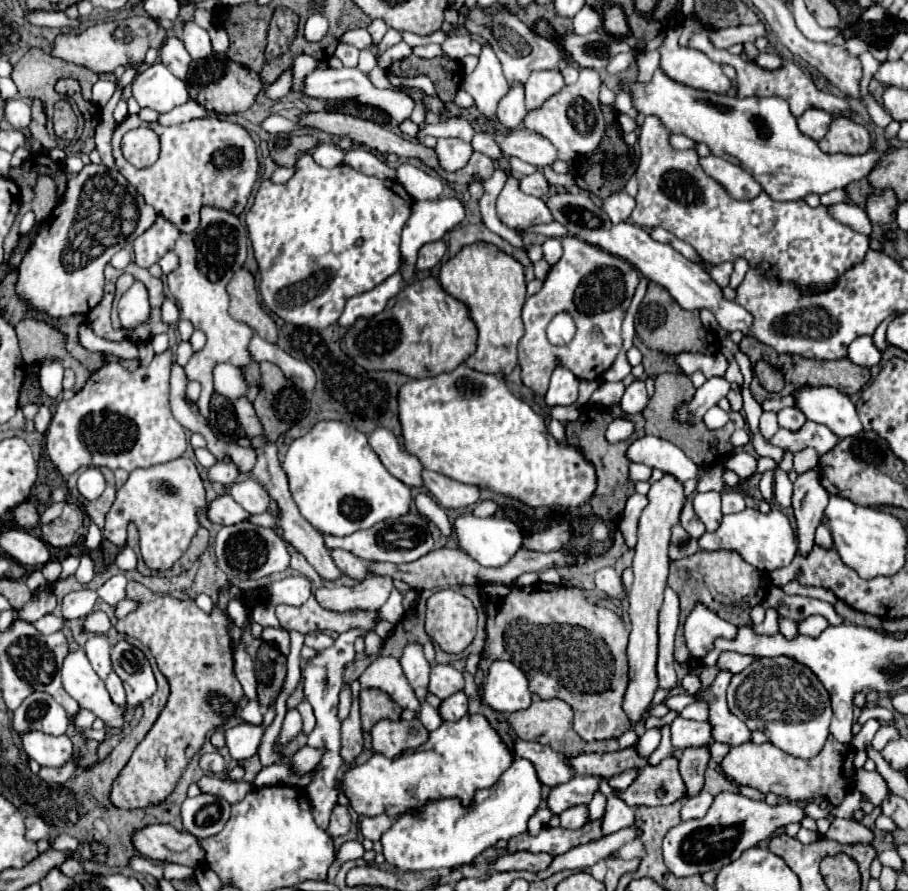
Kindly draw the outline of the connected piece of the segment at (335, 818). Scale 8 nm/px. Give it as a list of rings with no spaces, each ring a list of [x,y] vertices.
[[[334,806],[332,816],[330,816],[328,834],[332,838],[344,836],[350,830],[350,824],[352,824],[352,818],[350,818],[350,812],[348,812],[348,806]]]

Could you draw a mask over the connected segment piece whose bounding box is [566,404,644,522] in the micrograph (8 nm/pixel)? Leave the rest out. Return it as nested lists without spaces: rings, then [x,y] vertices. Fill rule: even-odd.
[[[586,404],[582,408],[582,414],[576,422],[568,422],[566,424],[566,442],[578,450],[582,450],[582,456],[586,458],[586,462],[594,464],[594,470],[596,470],[596,492],[592,494],[590,498],[590,506],[592,506],[592,512],[596,516],[600,516],[602,520],[606,522],[618,522],[618,518],[622,516],[622,510],[624,510],[624,504],[626,500],[634,494],[634,482],[628,478],[628,466],[630,466],[630,460],[626,458],[626,450],[628,446],[636,440],[636,438],[642,438],[644,436],[644,418],[642,414],[632,414],[632,416],[626,416],[618,404],[614,404],[612,408],[604,408],[604,406],[596,406],[596,404]],[[616,418],[628,418],[634,422],[634,432],[628,440],[622,440],[622,442],[616,442],[616,444],[608,444],[606,438],[604,438],[604,432],[608,428],[608,424]]]

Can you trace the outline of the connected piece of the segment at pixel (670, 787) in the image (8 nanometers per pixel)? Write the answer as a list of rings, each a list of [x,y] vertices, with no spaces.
[[[668,756],[658,766],[644,766],[636,780],[618,792],[628,806],[664,806],[686,796],[684,782],[678,772],[678,760]]]

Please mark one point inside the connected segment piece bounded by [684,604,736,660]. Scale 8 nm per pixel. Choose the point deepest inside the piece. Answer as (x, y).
(702, 626)

